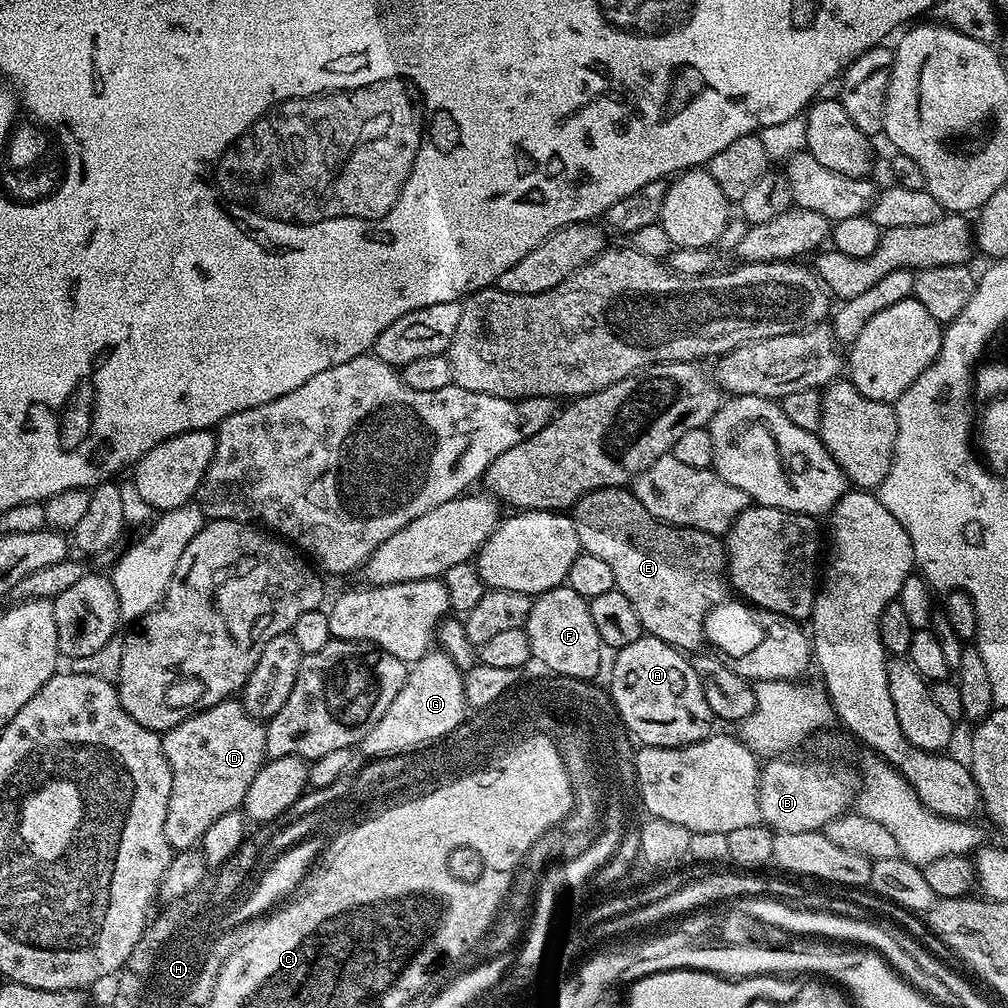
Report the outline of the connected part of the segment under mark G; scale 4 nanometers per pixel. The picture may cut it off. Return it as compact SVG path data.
M432 650L411 665L402 690L398 690L398 698L390 702L390 710L386 710L378 726L360 740L358 748L368 758L412 754L420 740L427 745L439 742L465 719L464 673L451 657L440 650Z

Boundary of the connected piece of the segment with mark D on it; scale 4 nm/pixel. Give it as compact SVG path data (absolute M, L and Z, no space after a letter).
M229 698L218 702L214 706L210 706L204 712L196 712L190 718L186 718L182 722L178 722L178 726L168 729L163 733L160 741L160 750L164 757L168 760L168 770L170 773L170 791L168 794L168 813L166 814L166 838L168 839L168 847L172 850L181 848L195 848L203 841L206 830L210 830L210 826L214 826L214 822L218 822L218 818L222 818L222 814L230 814L237 811L243 805L246 798L246 790L250 790L250 782L254 782L254 774L258 774L258 770L266 762L266 734L264 733L265 725L252 717L248 711L244 709L243 703L239 699Z

